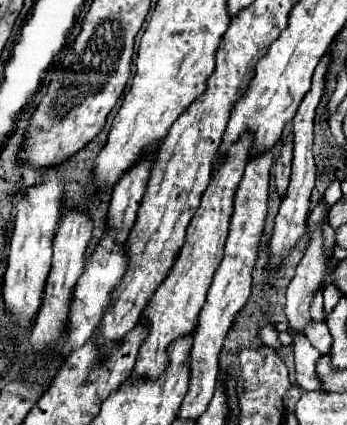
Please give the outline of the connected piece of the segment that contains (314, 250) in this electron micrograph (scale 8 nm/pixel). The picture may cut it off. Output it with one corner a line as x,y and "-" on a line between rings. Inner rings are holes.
318,202
318,206
310,212
308,216
308,224
310,224
310,244
308,250
302,258
302,262
296,268
296,276
292,280
292,284
288,284
288,294
286,294
286,316
288,316
288,324
292,332
304,332
304,326
312,320
310,318
310,300
314,298
318,286
324,282
324,276
330,272
328,260
324,258
322,252
322,216
324,216
324,204

